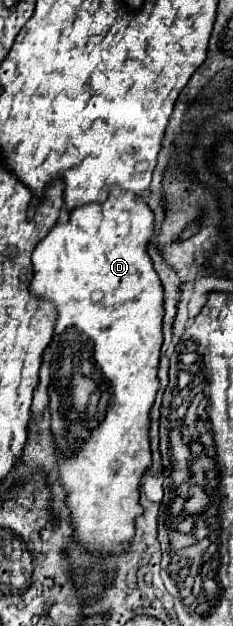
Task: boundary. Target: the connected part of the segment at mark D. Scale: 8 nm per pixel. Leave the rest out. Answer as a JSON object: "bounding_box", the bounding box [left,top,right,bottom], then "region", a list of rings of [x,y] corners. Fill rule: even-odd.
{"bounding_box":[30,186,164,548],"region":[[[120,186],[110,188],[110,196],[104,204],[84,204],[74,208],[68,214],[68,220],[58,220],[52,230],[36,244],[32,250],[32,264],[34,264],[34,278],[30,282],[32,294],[40,298],[48,298],[54,302],[58,310],[58,322],[54,328],[54,346],[52,346],[52,368],[50,368],[50,386],[48,386],[48,396],[50,396],[50,412],[52,412],[52,432],[56,436],[56,446],[58,446],[58,464],[60,464],[60,478],[64,482],[64,488],[68,492],[68,508],[72,512],[72,524],[74,524],[74,538],[92,548],[128,548],[132,534],[134,534],[134,518],[142,512],[142,506],[138,504],[138,486],[140,480],[146,472],[146,468],[152,462],[150,454],[150,442],[148,442],[148,426],[150,426],[150,408],[154,404],[154,396],[160,388],[158,382],[158,360],[160,360],[160,346],[162,346],[162,316],[164,316],[164,306],[162,306],[162,286],[158,274],[152,270],[150,256],[146,254],[148,250],[148,240],[152,238],[154,232],[154,214],[144,204],[134,192],[126,192]],[[76,374],[88,376],[96,382],[96,390],[92,392],[88,404],[82,404],[76,390],[74,390],[74,376]]]}

